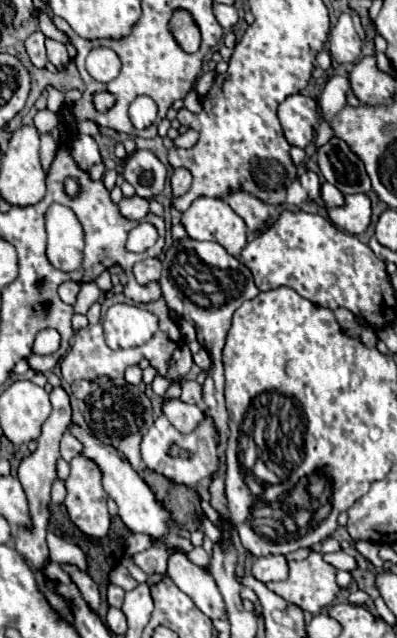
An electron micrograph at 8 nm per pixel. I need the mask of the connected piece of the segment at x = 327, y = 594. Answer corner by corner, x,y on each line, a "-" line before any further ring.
311,551
303,561
289,561
287,581
267,583
267,587
303,611
319,613
331,605
339,587
335,583
335,567
323,561
319,551

